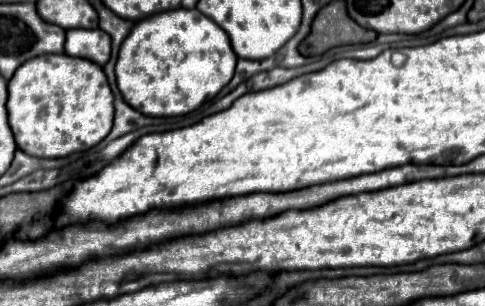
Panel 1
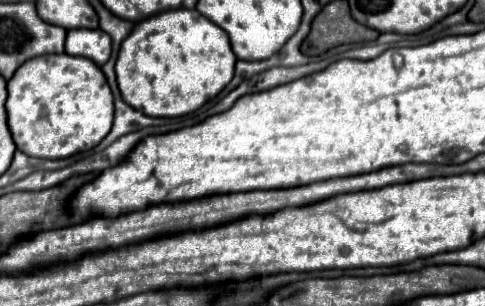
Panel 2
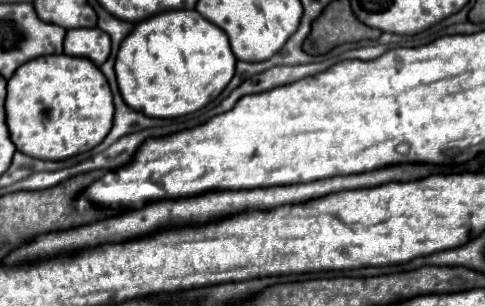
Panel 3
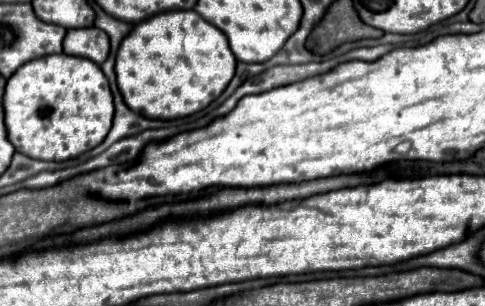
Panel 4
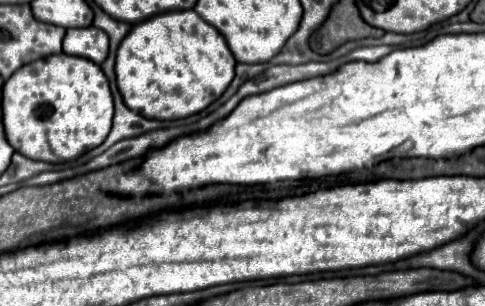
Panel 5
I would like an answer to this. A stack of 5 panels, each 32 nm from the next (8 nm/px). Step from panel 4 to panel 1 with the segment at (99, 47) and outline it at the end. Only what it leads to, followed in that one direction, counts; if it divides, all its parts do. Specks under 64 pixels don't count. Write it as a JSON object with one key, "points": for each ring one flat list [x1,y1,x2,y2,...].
{"points":[[68,30,66,54,104,66,110,58,110,36,102,30]]}

